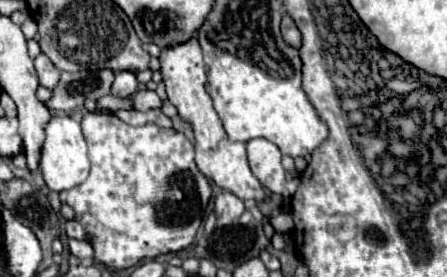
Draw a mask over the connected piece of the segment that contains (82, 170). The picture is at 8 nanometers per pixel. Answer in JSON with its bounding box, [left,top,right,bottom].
[41,116,89,190]

